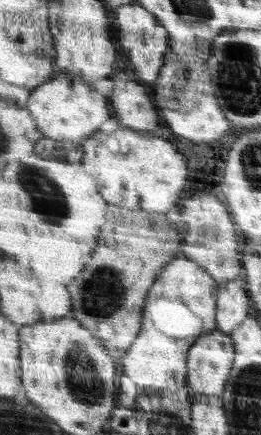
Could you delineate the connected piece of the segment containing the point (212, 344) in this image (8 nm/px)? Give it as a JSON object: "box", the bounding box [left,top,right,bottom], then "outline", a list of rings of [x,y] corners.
{"box":[189,329,236,396],"outline":[[[219,329],[198,339],[191,348],[189,385],[195,392],[222,396],[236,362],[234,336]]]}

